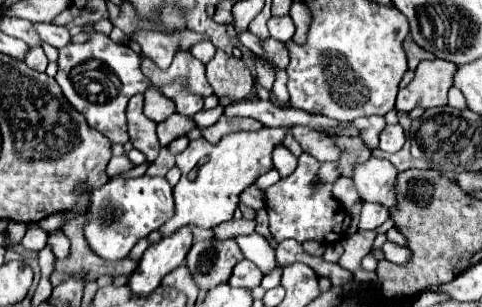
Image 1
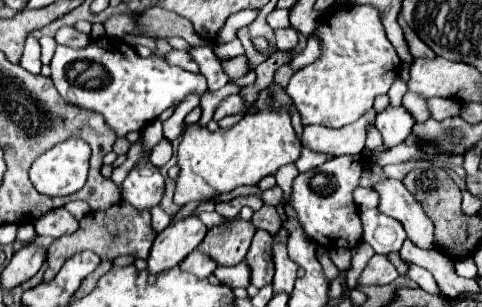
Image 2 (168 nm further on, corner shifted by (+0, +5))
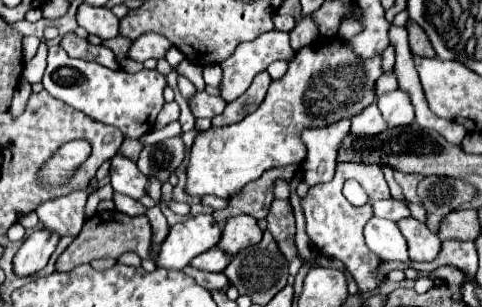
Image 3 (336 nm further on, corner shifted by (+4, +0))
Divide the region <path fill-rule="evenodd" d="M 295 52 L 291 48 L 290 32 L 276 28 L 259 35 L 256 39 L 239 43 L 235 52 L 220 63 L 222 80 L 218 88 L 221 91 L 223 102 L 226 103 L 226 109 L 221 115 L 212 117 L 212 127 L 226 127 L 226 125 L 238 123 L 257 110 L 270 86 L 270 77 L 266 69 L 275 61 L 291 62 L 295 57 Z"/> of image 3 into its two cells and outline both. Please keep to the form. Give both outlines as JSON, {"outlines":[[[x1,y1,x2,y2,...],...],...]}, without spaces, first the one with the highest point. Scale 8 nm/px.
{"outlines":[[[272,29,267,31,256,39,239,43,235,48,235,52,230,57,220,63,222,69,222,80,218,88,221,91,221,97,226,104,236,101,249,87,253,79,258,73,266,71,271,63,277,61,287,61,295,57,295,52,290,44,290,32,281,31,280,29]],[[267,71,258,73,251,86,236,101,226,104,226,109,221,115,212,117,212,127,226,127,232,123,238,123,250,113,257,110,270,86,270,77]]]}

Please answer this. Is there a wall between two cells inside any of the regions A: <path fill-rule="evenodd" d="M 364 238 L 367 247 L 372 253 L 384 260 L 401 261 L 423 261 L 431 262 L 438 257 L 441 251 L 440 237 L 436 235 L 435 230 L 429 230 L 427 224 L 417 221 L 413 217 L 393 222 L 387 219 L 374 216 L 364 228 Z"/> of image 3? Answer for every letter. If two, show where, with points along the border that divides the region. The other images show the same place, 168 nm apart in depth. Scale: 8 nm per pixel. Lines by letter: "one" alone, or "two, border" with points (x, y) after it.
A: two, border (397, 222), (396, 224), (404, 238), (410, 258)

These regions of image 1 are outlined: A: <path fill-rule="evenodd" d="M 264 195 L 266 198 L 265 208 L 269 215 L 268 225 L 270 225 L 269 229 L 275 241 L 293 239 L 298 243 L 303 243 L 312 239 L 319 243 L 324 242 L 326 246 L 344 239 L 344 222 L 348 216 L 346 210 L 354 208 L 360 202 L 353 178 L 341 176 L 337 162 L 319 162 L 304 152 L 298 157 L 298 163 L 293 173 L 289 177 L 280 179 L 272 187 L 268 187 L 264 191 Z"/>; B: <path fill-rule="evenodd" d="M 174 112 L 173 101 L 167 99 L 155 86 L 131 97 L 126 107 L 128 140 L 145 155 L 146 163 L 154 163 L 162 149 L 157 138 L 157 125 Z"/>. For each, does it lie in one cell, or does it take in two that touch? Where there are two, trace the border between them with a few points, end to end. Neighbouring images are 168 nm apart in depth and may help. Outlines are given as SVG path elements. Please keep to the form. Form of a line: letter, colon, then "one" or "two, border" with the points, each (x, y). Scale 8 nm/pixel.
A: two, border (340, 175), (332, 185), (331, 192), (345, 210)
B: two, border (143, 94), (142, 110), (148, 118), (157, 124)

